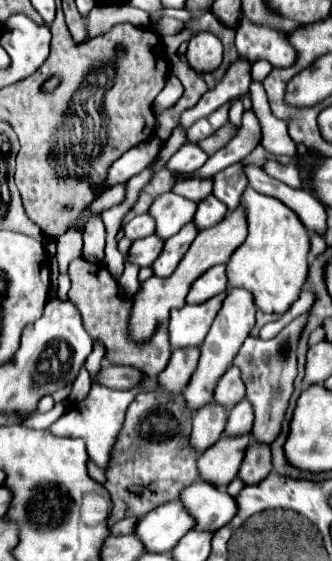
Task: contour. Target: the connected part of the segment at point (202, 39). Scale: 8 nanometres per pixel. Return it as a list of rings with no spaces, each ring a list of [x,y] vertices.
[[[200,32],[188,42],[186,58],[198,74],[214,72],[222,62],[222,42],[210,32]]]

